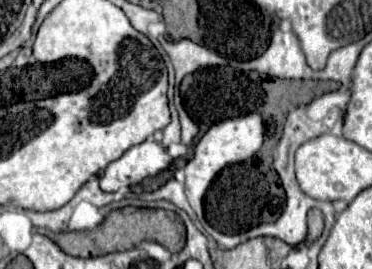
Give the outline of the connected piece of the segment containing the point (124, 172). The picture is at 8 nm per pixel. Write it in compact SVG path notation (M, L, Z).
M153 138L129 148L119 160L111 162L103 176L101 176L101 188L105 192L115 192L123 184L133 186L141 184L145 178L153 178L167 170L173 164L173 158L169 156L167 148Z

